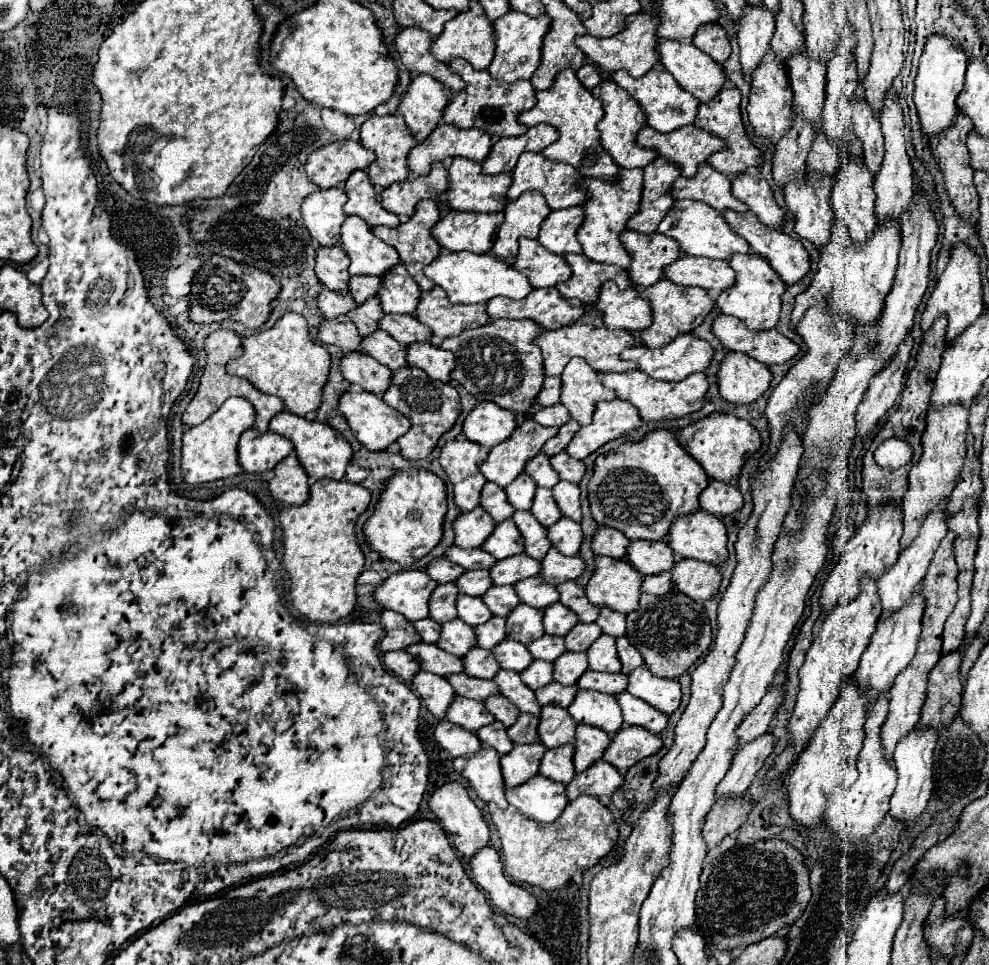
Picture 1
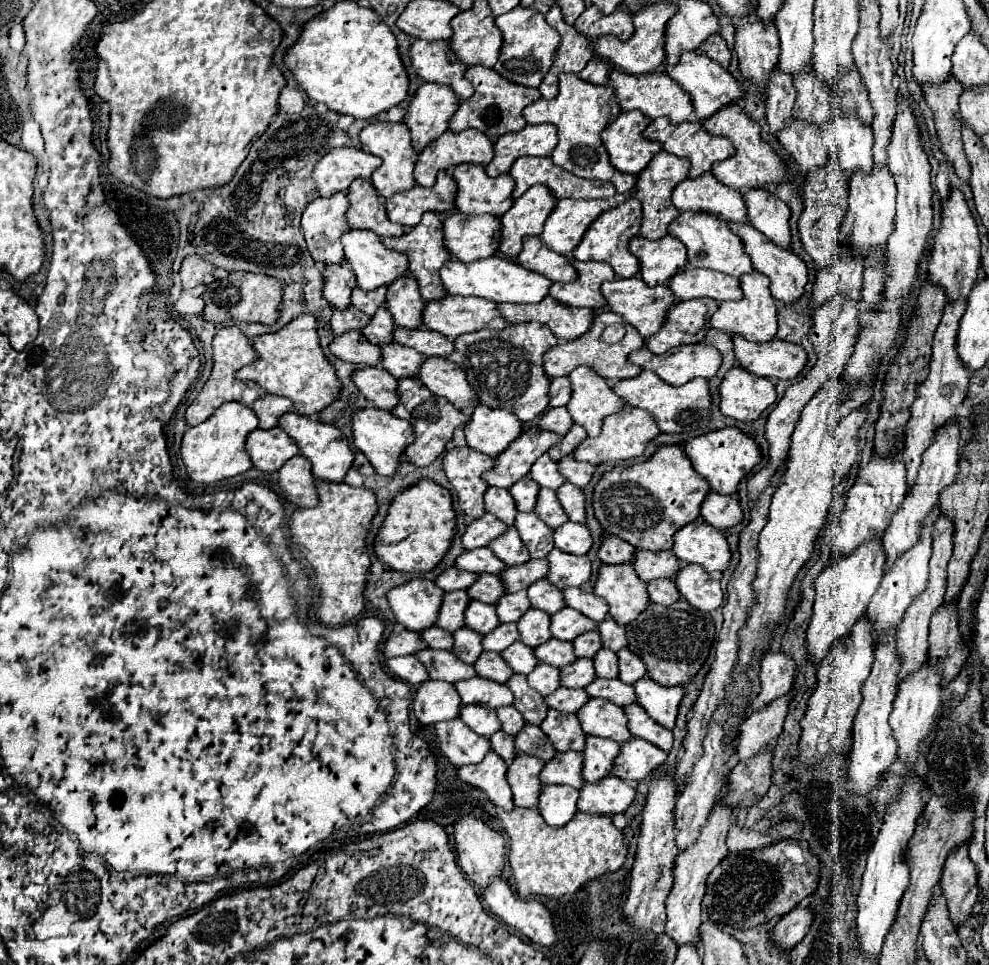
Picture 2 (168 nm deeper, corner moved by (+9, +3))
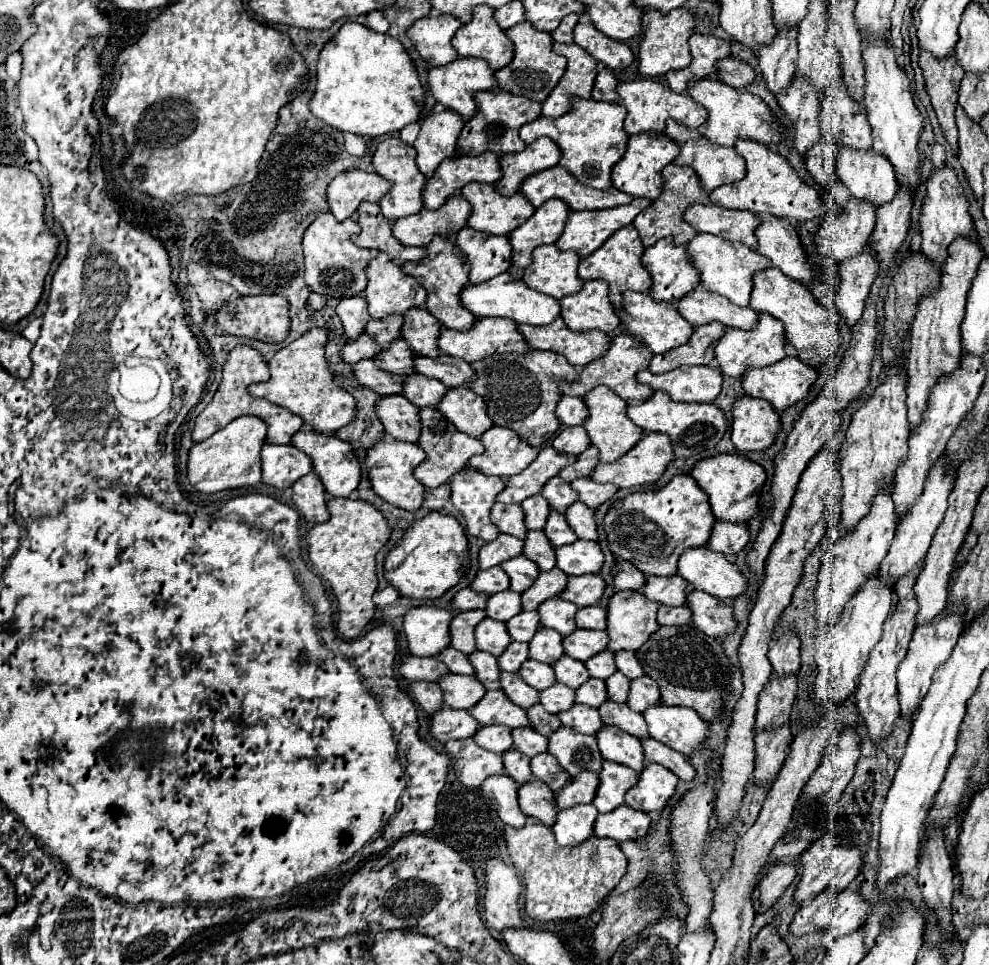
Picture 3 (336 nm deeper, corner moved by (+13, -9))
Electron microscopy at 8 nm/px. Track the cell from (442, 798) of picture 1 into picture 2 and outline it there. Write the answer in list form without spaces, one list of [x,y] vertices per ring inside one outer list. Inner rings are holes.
[[[463,816],[455,824],[455,848],[457,848],[459,866],[465,870],[469,880],[475,882],[481,890],[485,890],[491,884],[491,878],[501,876],[505,870],[507,848],[503,836],[473,816]]]

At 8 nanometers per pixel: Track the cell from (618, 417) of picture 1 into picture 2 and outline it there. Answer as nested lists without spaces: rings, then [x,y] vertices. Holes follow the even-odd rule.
[[[627,406],[625,410],[621,410],[619,414],[613,414],[611,418],[607,418],[603,422],[603,430],[601,430],[599,438],[587,438],[583,444],[579,444],[579,448],[573,452],[573,458],[581,460],[581,462],[589,462],[589,464],[635,460],[645,452],[647,444],[659,436],[659,432],[661,430],[659,430],[655,418],[647,410]]]

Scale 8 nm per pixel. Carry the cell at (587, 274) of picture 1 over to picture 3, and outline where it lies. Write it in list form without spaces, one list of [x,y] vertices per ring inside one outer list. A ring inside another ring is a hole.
[[[587,280],[581,292],[563,296],[559,300],[561,318],[571,330],[601,330],[613,332],[619,326],[615,308],[607,298],[607,282]]]

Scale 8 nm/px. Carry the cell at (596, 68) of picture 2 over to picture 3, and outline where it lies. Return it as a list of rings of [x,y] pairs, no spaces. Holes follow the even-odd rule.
[[[603,70],[595,78],[595,86],[591,90],[591,98],[593,100],[603,100],[603,102],[619,102],[615,86],[617,86],[617,80],[615,80],[613,72],[611,70],[607,70],[607,72]]]

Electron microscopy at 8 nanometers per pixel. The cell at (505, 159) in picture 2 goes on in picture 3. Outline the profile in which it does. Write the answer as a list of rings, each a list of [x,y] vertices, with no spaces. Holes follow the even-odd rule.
[[[545,136],[527,144],[521,152],[503,154],[499,160],[503,176],[499,182],[495,182],[495,190],[503,196],[515,194],[527,176],[557,166],[559,156],[561,154],[555,142],[551,142],[551,138]]]

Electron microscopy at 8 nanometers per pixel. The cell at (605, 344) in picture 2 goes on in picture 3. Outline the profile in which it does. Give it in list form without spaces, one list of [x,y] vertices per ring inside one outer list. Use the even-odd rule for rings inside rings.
[[[617,334],[617,336],[611,338],[609,348],[607,348],[607,352],[605,352],[601,358],[597,358],[597,360],[589,362],[587,366],[583,366],[581,372],[577,374],[577,378],[575,378],[573,382],[567,382],[567,380],[561,380],[561,378],[559,378],[557,386],[559,386],[559,390],[561,390],[563,394],[583,396],[587,390],[591,390],[591,386],[605,384],[605,386],[609,386],[619,398],[623,398],[623,400],[627,400],[627,402],[629,402],[629,400],[643,402],[643,398],[649,398],[649,396],[653,394],[653,390],[651,390],[649,386],[639,384],[639,382],[635,380],[635,374],[637,374],[639,370],[643,370],[643,368],[649,366],[651,356],[653,356],[653,354],[647,350],[647,346],[645,346],[643,342],[639,342],[637,338],[633,338],[633,336],[629,336],[629,334]]]

